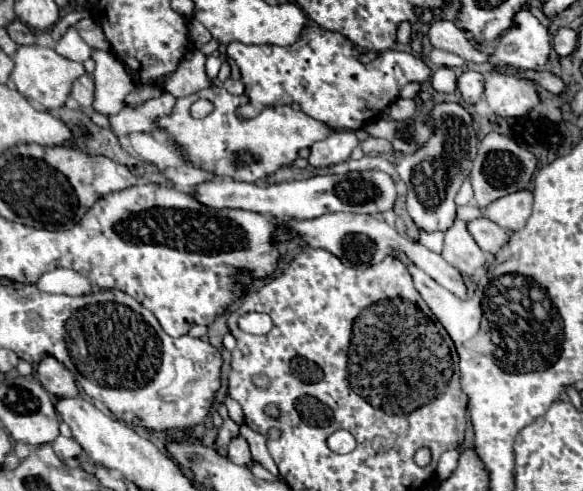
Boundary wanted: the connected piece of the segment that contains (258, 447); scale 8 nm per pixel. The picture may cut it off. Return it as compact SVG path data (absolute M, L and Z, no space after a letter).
M247 424L245 426L241 426L241 436L249 442L249 448L251 448L251 454L253 454L253 460L255 462L259 462L263 468L267 468L271 474L279 474L279 470L277 470L277 466L275 466L275 462L273 462L273 458L271 458L271 454L267 452L267 446L265 446L265 442L267 442L267 438L263 436L263 434L259 434L259 432L253 432Z

